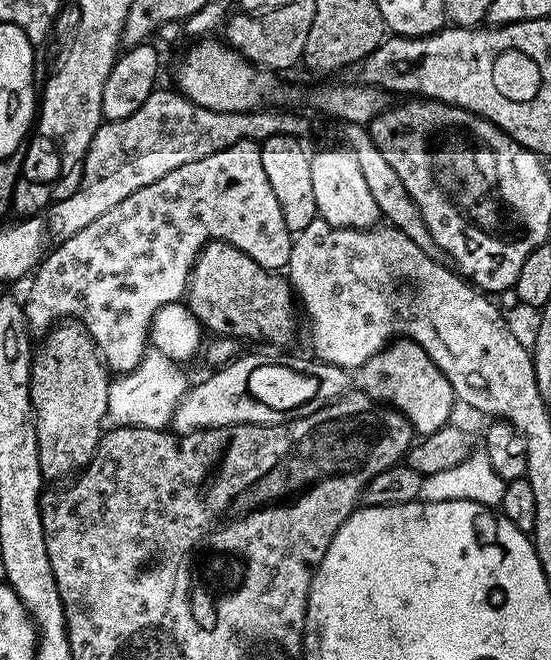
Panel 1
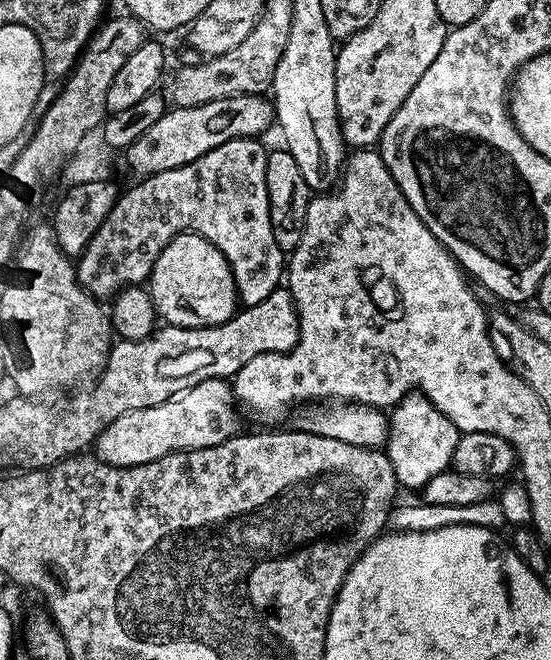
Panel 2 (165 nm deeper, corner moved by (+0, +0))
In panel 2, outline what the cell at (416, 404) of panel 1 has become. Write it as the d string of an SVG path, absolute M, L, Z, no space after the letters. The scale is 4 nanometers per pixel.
M409 394L391 409L388 421L386 451L394 466L397 485L401 489L422 490L430 478L452 468L454 450L461 438L461 431L439 412L423 394Z

